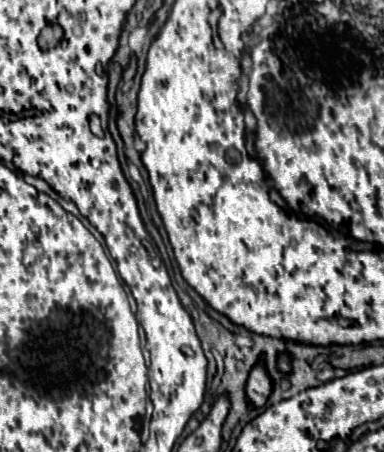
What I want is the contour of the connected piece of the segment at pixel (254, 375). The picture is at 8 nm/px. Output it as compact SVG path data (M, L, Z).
M256 365L256 367L250 371L248 383L246 383L248 403L250 403L254 409L264 407L266 401L268 401L270 391L272 391L272 383L270 383L264 367L262 367L262 365Z

